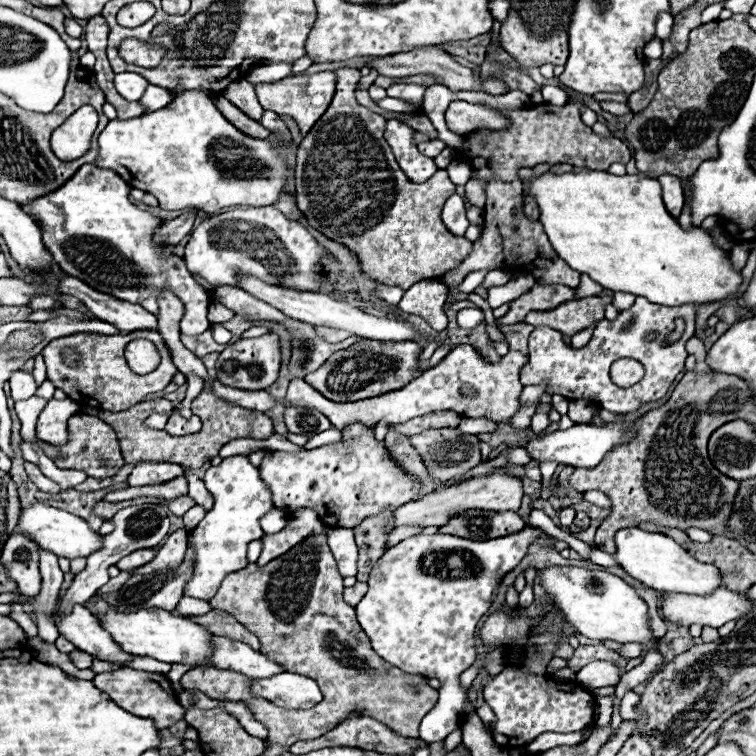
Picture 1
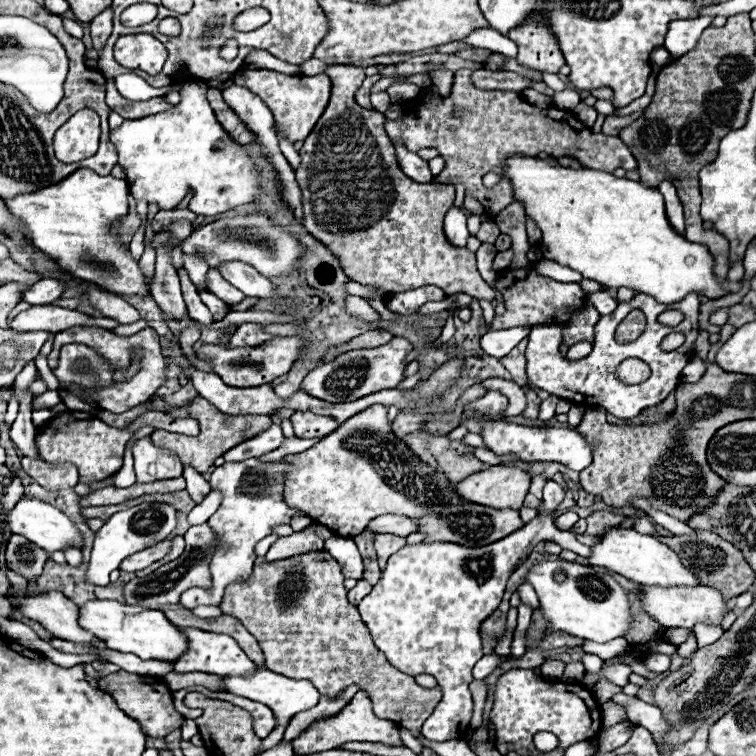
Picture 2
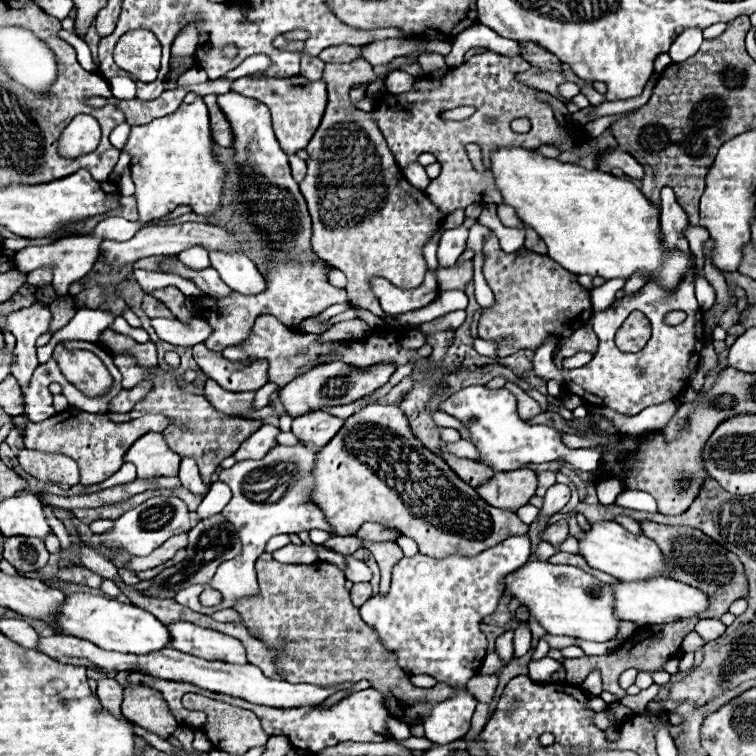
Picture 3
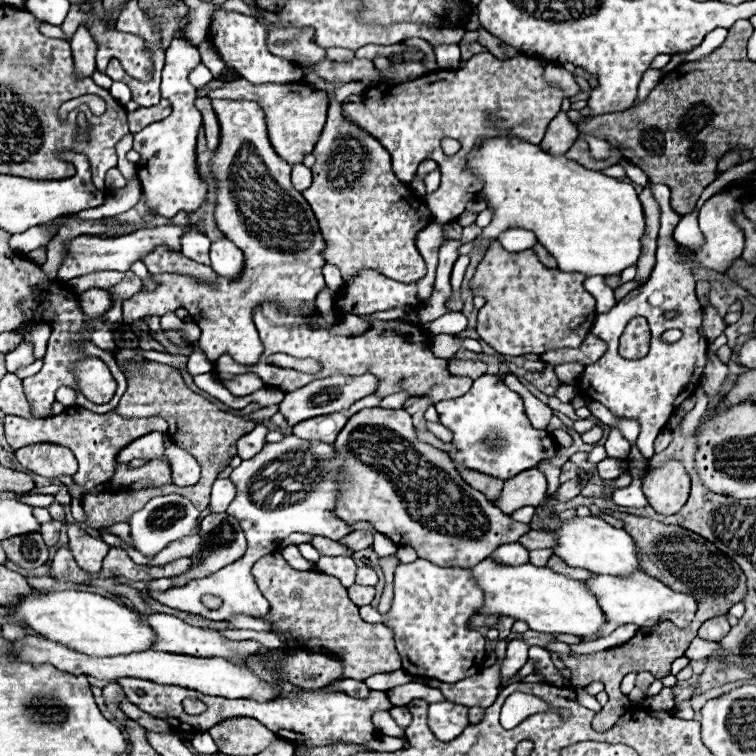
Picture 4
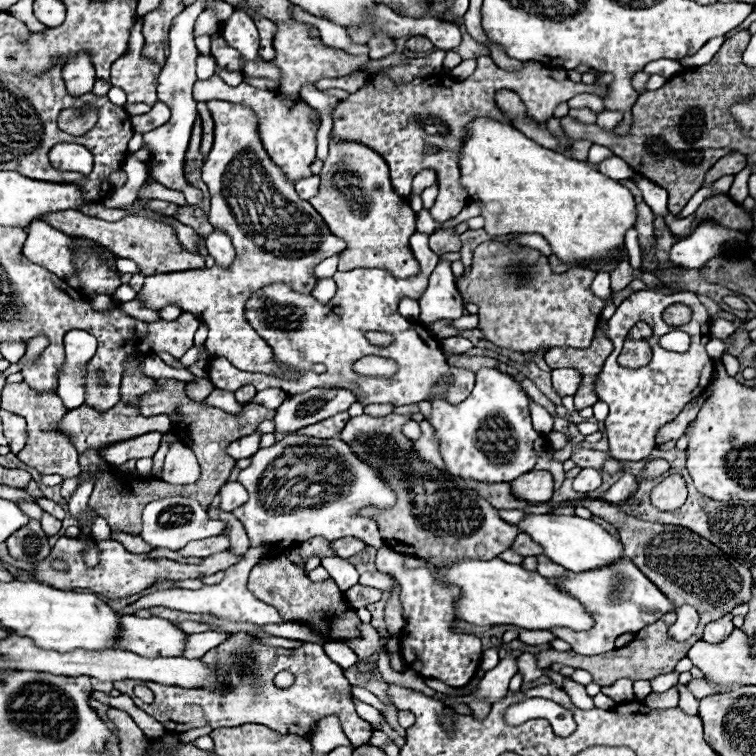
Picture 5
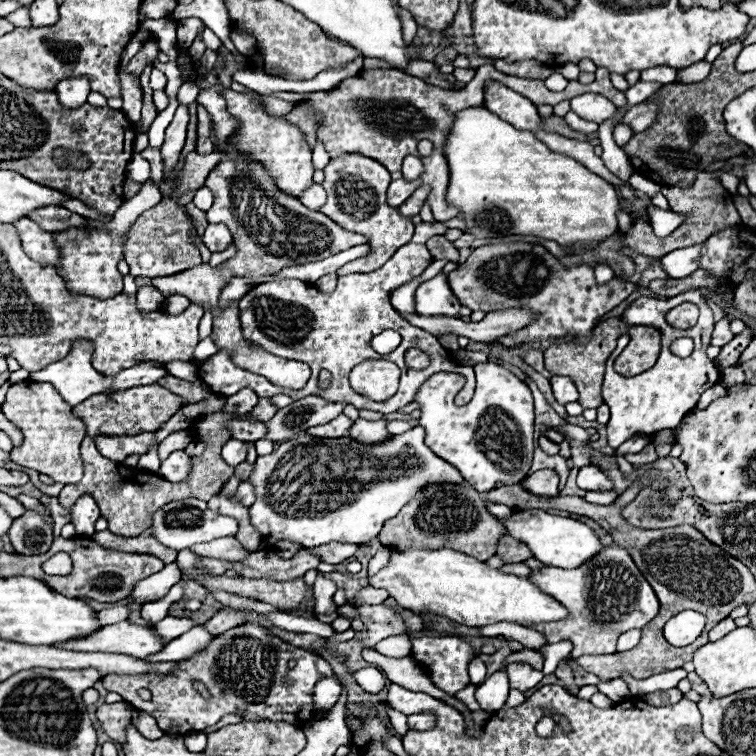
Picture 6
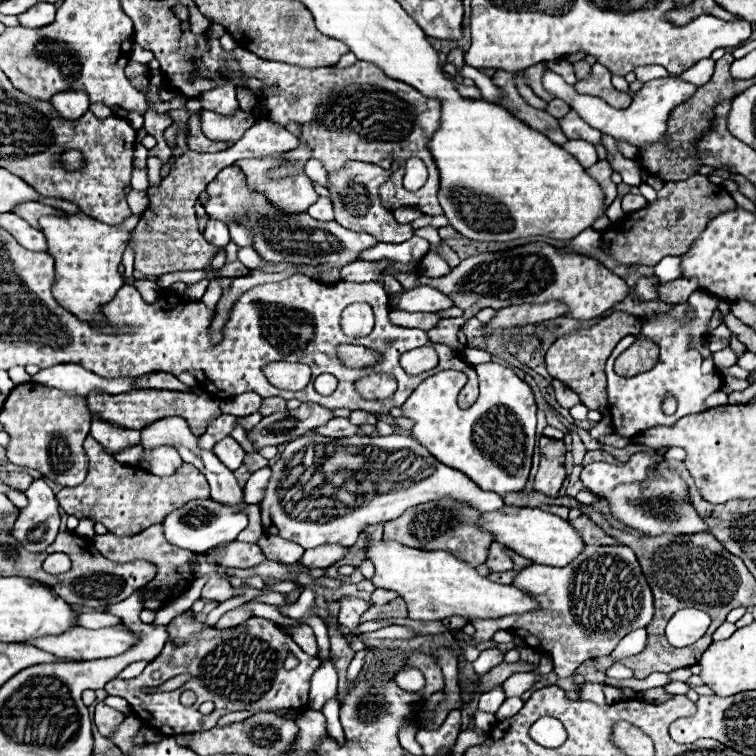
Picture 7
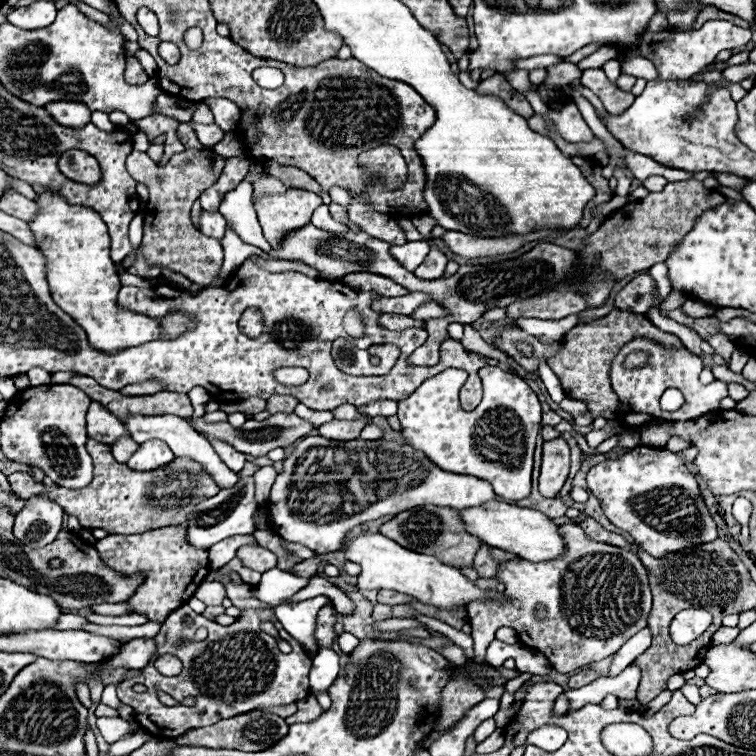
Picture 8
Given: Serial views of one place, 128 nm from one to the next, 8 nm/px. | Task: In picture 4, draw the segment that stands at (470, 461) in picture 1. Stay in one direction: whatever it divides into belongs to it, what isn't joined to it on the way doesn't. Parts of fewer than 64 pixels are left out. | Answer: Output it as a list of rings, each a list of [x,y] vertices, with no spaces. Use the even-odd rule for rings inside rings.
[[[456,464],[456,470],[460,472],[460,476],[462,476],[468,484],[472,484],[472,488],[484,492],[490,500],[494,500],[494,496],[500,494],[500,488],[502,488],[502,484],[504,484],[500,478],[486,476],[486,474],[482,474],[482,472],[470,470],[470,468],[462,466],[462,464]]]

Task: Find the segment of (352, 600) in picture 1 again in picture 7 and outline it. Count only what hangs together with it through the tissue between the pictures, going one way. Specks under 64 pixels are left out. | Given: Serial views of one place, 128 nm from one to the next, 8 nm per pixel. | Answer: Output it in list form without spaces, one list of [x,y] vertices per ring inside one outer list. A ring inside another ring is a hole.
[[[376,588],[376,590],[372,592],[372,596],[370,596],[370,602],[376,604],[376,606],[380,606],[380,604],[386,604],[386,602],[390,602],[390,600],[394,600],[394,598],[398,598],[396,592],[388,592],[388,590],[384,590],[384,588]]]

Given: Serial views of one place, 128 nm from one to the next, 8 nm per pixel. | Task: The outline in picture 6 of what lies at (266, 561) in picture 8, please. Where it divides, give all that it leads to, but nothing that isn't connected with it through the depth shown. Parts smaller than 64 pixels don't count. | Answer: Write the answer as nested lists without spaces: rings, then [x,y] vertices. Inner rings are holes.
[[[232,536],[194,544],[192,552],[198,556],[216,556],[218,560],[244,560],[244,556],[248,556],[248,552],[244,552],[244,548],[240,548],[240,542]]]

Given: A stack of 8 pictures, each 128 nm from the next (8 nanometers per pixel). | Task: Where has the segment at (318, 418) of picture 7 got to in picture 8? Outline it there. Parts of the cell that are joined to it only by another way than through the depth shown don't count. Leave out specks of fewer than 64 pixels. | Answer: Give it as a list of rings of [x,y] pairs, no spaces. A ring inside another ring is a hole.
[[[284,412],[272,414],[270,418],[266,418],[266,420],[262,420],[262,422],[246,420],[246,424],[244,424],[240,430],[232,428],[228,422],[206,424],[202,418],[198,418],[198,420],[192,420],[192,418],[190,418],[190,424],[192,424],[198,432],[202,432],[202,434],[206,434],[206,436],[210,436],[210,438],[228,440],[228,444],[232,444],[236,450],[240,450],[240,452],[244,452],[244,454],[252,454],[252,456],[266,456],[266,454],[268,454],[270,450],[274,450],[274,448],[286,448],[286,446],[294,444],[296,440],[308,436],[310,430],[314,430],[314,426],[312,426],[310,422],[306,422],[304,418],[300,418],[300,416],[296,416],[296,414],[284,414]]]

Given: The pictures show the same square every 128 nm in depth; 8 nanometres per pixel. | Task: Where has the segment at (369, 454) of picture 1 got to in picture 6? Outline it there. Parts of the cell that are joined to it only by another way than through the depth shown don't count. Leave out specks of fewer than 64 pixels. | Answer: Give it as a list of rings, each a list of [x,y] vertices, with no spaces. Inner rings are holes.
[[[358,418],[350,430],[348,436],[352,436],[352,440],[360,442],[360,444],[380,444],[392,438],[392,434],[386,430],[388,420],[378,420],[378,422],[370,422],[370,420],[362,420]],[[428,484],[424,492],[416,494],[380,532],[380,542],[394,550],[438,550],[452,548],[470,554],[478,560],[488,560],[496,554],[498,540],[506,534],[504,524],[494,518],[482,496],[468,486],[468,490],[452,490],[452,484]]]

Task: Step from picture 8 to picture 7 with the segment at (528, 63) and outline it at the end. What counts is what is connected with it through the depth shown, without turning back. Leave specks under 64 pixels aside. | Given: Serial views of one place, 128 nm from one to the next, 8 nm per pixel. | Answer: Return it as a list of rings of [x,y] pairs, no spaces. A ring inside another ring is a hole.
[[[554,60],[554,62],[546,62],[546,66],[550,66],[556,74],[562,74],[568,84],[574,84],[576,82],[572,62],[568,62],[568,60]]]

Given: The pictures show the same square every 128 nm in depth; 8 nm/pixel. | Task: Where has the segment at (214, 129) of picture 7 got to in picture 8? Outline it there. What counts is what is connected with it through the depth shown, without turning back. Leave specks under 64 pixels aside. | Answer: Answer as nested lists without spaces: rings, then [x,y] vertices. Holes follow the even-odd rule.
[[[200,104],[200,106],[198,106],[198,110],[194,112],[192,122],[198,122],[198,124],[212,124],[212,122],[214,122],[214,118],[212,118],[210,108],[208,108],[206,104]]]

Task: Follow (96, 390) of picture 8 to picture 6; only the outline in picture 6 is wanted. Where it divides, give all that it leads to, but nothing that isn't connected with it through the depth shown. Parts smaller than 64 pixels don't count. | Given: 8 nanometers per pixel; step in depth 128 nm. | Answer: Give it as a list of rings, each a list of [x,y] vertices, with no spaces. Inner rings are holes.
[[[146,384],[146,386],[134,386],[128,390],[114,392],[110,396],[90,396],[84,400],[84,404],[78,404],[72,408],[72,412],[86,424],[86,436],[132,436],[142,432],[156,432],[162,428],[162,424],[172,418],[184,404],[188,404],[184,398],[172,394],[170,390],[162,388],[160,384]]]

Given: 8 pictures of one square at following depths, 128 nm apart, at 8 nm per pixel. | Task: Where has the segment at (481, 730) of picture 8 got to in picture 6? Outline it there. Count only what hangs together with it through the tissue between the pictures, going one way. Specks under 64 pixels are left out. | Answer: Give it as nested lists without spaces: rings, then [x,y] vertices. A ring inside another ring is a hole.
[[[466,686],[466,688],[462,688],[460,692],[456,692],[454,694],[454,698],[458,698],[460,702],[464,702],[470,710],[476,710],[476,708],[480,708],[478,704],[476,704],[476,700],[474,700],[474,690],[476,690],[476,686]]]

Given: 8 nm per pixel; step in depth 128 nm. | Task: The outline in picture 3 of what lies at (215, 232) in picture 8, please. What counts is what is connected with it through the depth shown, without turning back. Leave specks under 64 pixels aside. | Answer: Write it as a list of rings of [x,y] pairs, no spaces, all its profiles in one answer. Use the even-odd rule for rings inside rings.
[[[212,252],[210,264],[222,276],[222,280],[240,294],[260,294],[266,290],[266,280],[256,268],[256,264],[240,252]]]

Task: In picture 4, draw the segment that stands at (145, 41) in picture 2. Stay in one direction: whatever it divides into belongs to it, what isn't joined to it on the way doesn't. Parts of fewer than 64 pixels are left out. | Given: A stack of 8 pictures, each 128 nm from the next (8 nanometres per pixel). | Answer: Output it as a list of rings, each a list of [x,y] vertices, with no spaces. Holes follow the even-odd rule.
[[[72,4],[72,6],[70,6],[70,12],[68,12],[68,16],[66,16],[66,20],[62,22],[60,28],[64,30],[66,38],[72,38],[72,34],[76,32],[78,26],[86,26],[86,28],[90,30],[90,34],[94,36],[94,40],[98,42],[96,68],[98,68],[100,72],[104,72],[104,68],[108,66],[108,60],[110,60],[110,58],[118,58],[128,76],[132,76],[132,78],[136,78],[136,80],[140,80],[140,82],[152,80],[152,72],[154,72],[154,70],[152,70],[152,68],[154,68],[154,66],[152,66],[152,54],[150,54],[150,50],[146,48],[145,42],[140,36],[118,32],[118,30],[114,30],[114,28],[108,24],[108,20],[96,20],[96,18],[90,16],[88,12],[82,12],[80,6]]]

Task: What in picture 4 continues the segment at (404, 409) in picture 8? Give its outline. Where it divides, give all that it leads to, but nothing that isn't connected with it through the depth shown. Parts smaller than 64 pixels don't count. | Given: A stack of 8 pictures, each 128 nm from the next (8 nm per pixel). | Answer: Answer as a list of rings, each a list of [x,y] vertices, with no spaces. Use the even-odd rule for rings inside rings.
[[[484,374],[474,380],[472,388],[464,396],[440,401],[434,406],[440,416],[440,424],[454,432],[452,442],[458,450],[450,458],[472,470],[508,480],[536,466],[540,460],[550,460],[556,456],[558,446],[552,440],[552,434],[532,428],[524,414],[522,398],[506,388],[500,376]]]

